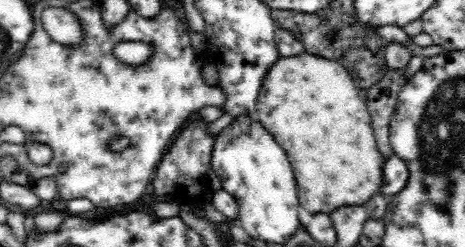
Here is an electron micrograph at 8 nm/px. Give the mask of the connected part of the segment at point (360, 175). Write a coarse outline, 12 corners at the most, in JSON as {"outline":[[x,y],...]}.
{"outline":[[280,58],[256,116],[304,214],[364,208],[384,156],[354,78]]}

